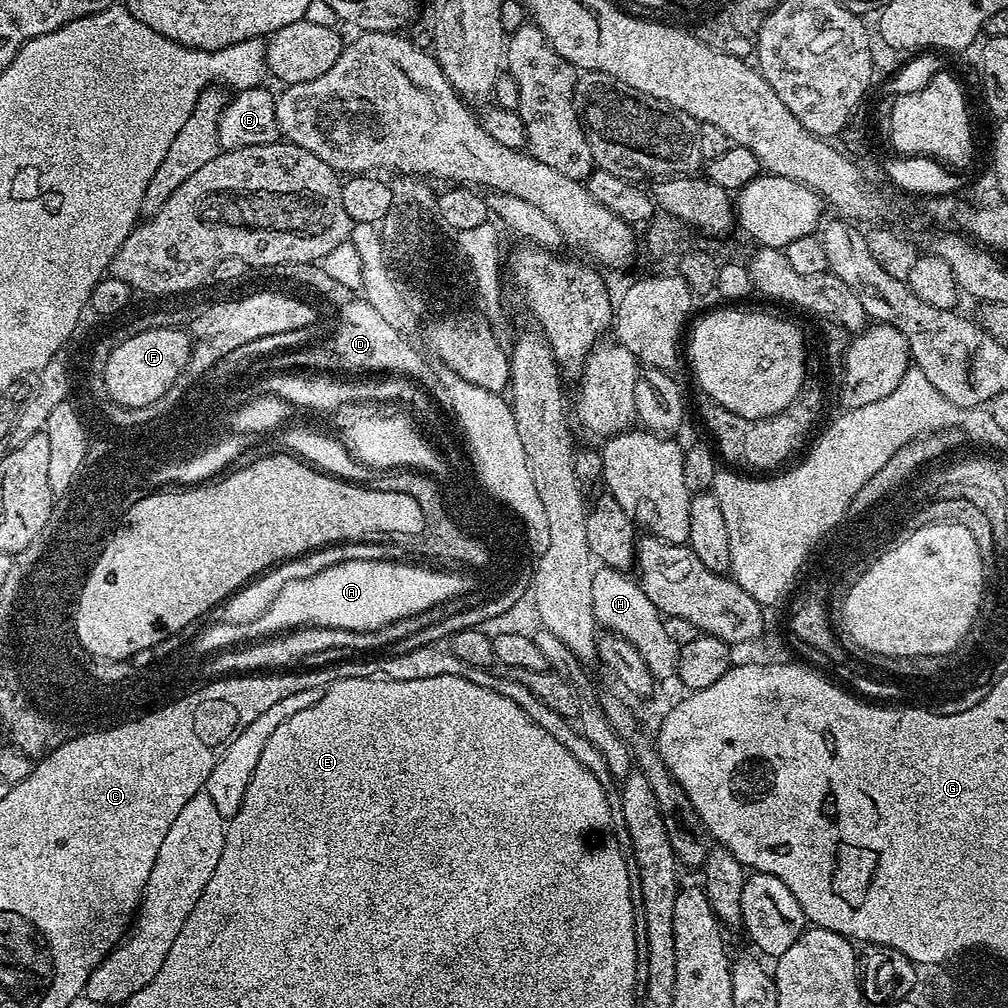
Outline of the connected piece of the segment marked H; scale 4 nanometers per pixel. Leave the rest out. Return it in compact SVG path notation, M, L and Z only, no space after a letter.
M605 566L596 570L591 582L591 601L594 602L597 625L613 635L626 638L642 655L655 681L672 678L675 675L679 645L667 637L663 615L646 597L639 583L626 577L623 571Z

